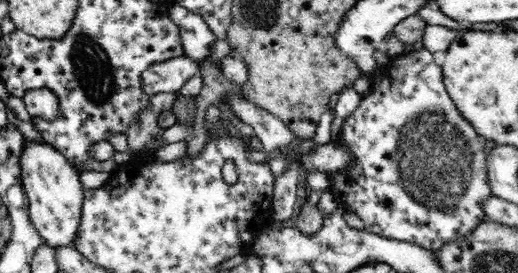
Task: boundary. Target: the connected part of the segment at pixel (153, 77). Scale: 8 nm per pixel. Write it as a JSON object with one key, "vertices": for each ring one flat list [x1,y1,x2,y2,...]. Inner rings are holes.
{"vertices":[[187,55,152,63,141,75,145,94,153,97,161,92,177,93,193,75,199,75,199,66]]}

